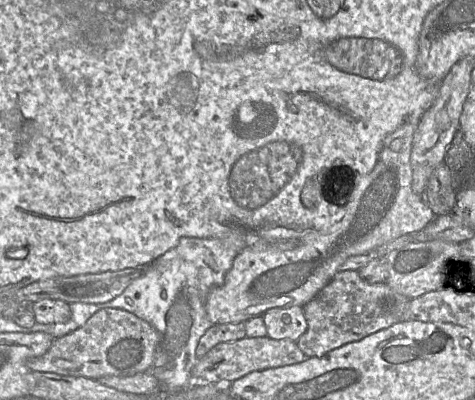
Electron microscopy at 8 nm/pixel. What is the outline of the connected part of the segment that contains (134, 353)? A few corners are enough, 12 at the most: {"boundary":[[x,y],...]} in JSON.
{"boundary":[[103,308],[30,360],[95,380],[149,372],[158,332]]}

